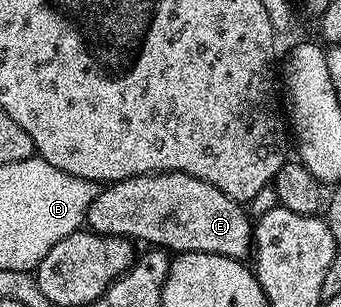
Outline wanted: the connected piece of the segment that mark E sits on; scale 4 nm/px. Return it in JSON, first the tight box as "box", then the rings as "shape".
{"box":[85,172,252,260],"shape":[[[183,172],[151,173],[149,176],[133,176],[127,180],[115,180],[107,183],[99,191],[98,196],[92,202],[92,206],[88,206],[85,227],[91,232],[99,232],[101,236],[124,236],[134,242],[143,240],[146,246],[155,246],[178,254],[183,252],[216,253],[221,256],[232,257],[234,260],[242,260],[249,257],[252,252],[252,220],[246,217],[246,212],[242,208],[245,207],[239,201],[228,198],[223,191],[217,190],[211,183],[204,182],[194,175],[184,174]]]}

